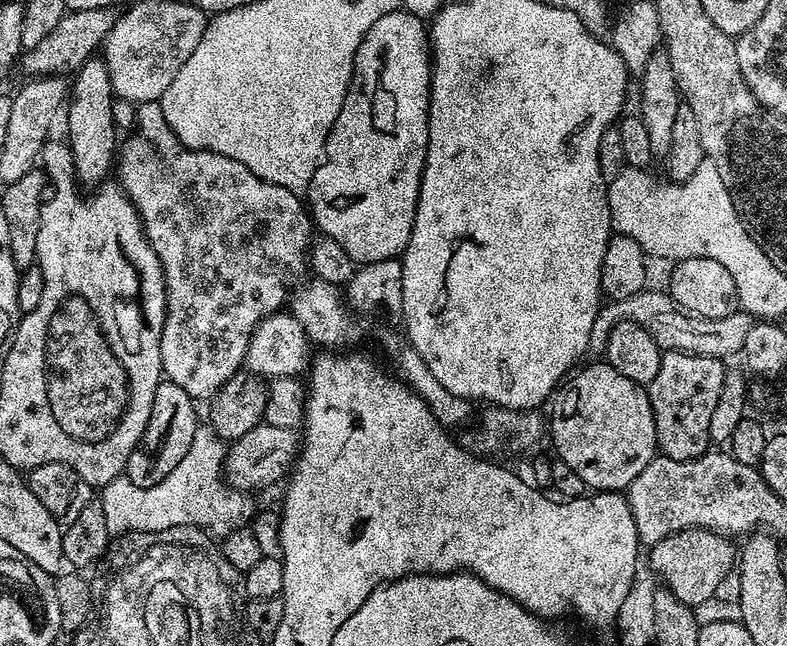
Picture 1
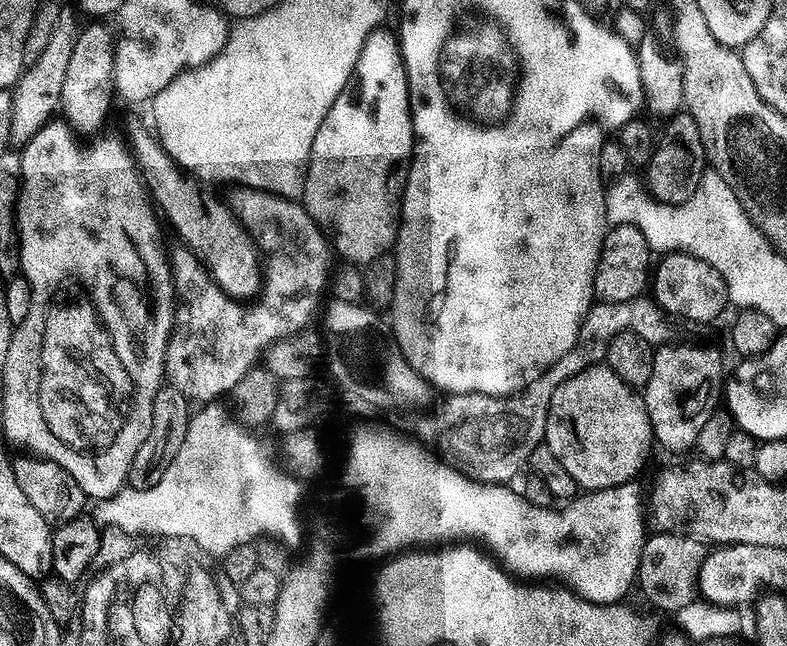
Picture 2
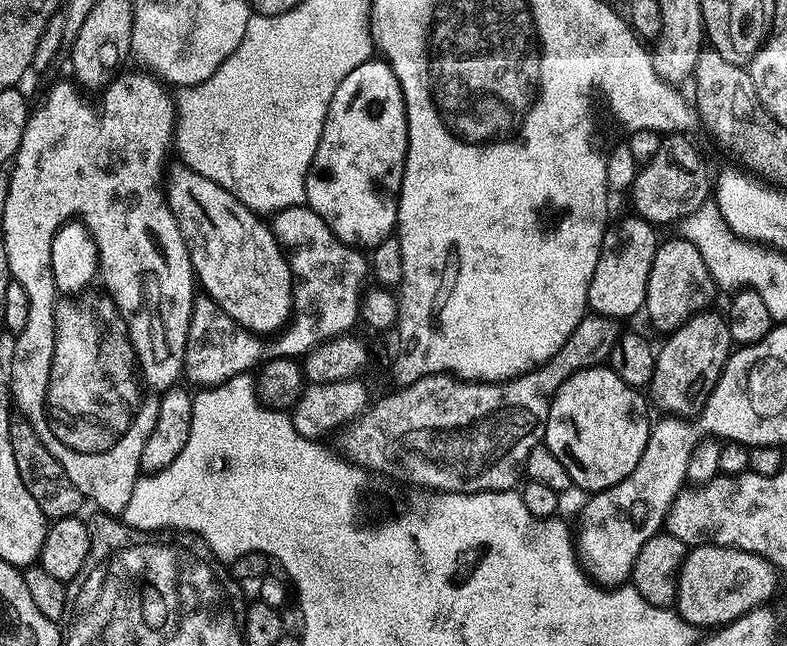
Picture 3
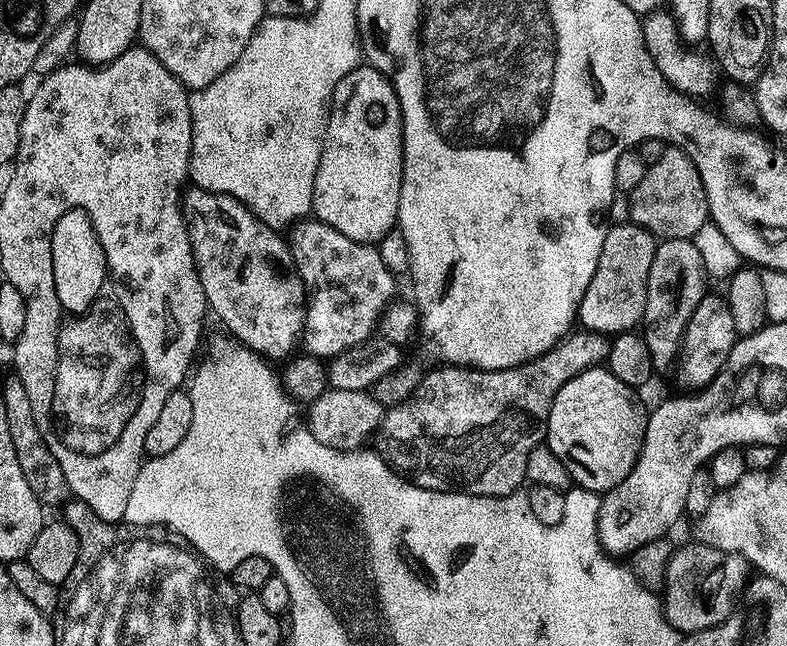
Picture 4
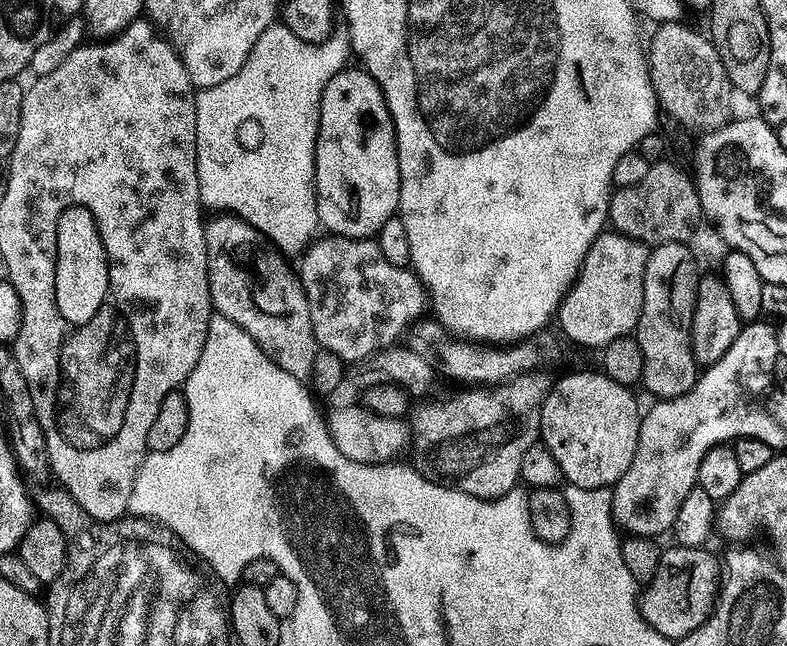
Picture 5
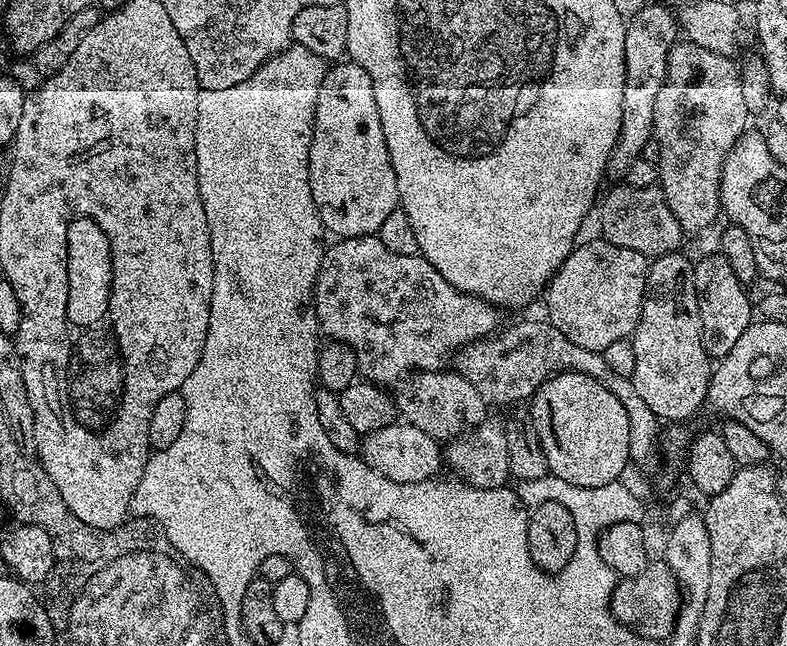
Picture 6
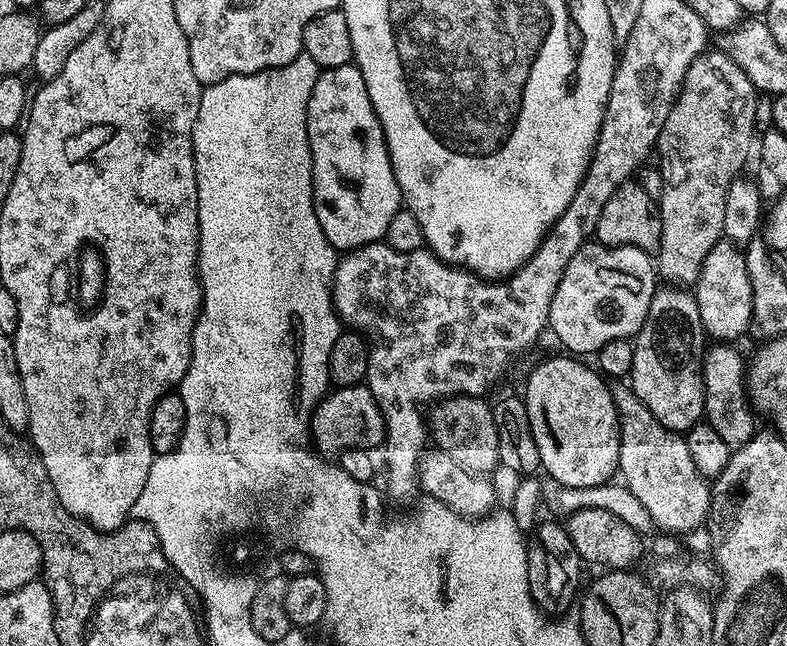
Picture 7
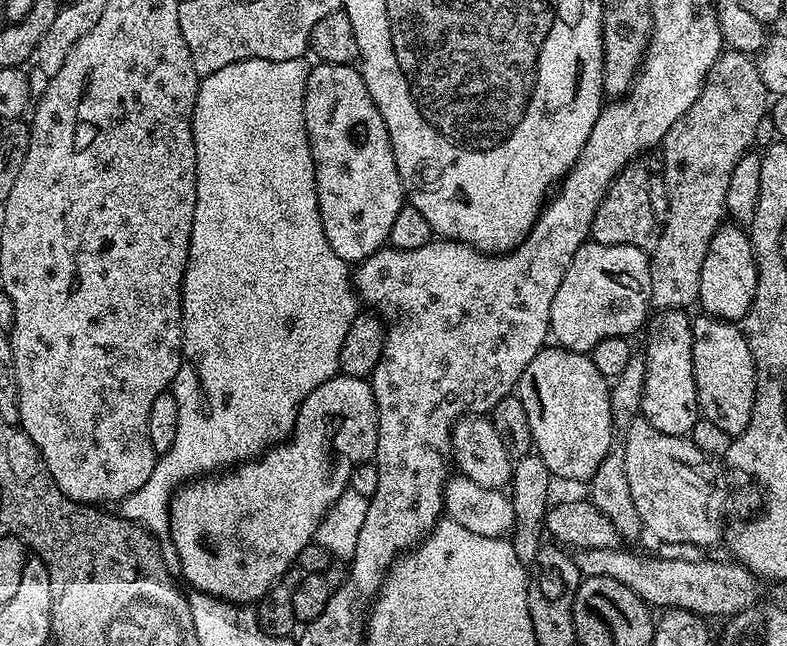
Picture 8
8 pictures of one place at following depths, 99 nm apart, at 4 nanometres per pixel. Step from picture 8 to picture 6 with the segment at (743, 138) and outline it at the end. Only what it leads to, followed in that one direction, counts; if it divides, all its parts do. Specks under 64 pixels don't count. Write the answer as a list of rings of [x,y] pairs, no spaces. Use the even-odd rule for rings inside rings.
[[[678,42],[670,50],[664,85],[662,90],[658,90],[658,98],[654,102],[652,135],[658,140],[661,150],[658,187],[685,233],[700,232],[715,222],[716,215],[721,215],[722,166],[730,149],[749,127],[750,115],[742,95],[743,89],[741,69],[733,57],[714,54],[714,50],[705,50],[703,46],[687,42]]]

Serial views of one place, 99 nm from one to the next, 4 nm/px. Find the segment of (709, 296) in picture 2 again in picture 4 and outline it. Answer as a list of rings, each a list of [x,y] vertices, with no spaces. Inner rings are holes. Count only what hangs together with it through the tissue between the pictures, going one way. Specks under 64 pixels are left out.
[[[695,239],[660,240],[657,243],[654,262],[650,262],[650,278],[646,286],[646,310],[642,321],[642,335],[646,346],[650,346],[650,362],[653,373],[668,372],[671,368],[673,371],[678,360],[680,345],[684,339],[684,331],[690,322],[690,314],[694,314],[694,306],[698,306],[698,302],[702,302],[702,298],[706,295],[704,280],[706,281],[704,263],[702,254],[698,254]]]

